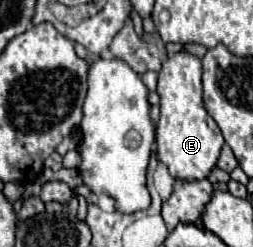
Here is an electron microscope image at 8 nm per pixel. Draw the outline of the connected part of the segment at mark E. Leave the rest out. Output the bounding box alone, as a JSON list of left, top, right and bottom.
[155,51,225,179]

